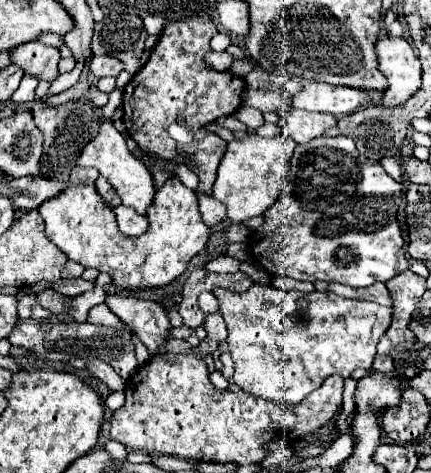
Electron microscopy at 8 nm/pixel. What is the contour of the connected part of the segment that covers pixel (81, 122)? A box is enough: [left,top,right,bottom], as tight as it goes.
[32,100,100,182]

